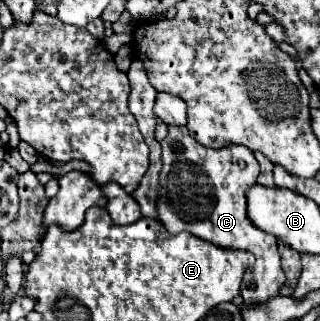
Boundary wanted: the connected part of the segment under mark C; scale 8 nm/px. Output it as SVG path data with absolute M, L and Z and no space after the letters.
M167 126L167 136L161 142L163 168L161 168L161 196L159 196L159 220L173 234L191 232L203 240L209 240L223 248L243 248L257 256L253 268L245 270L241 282L241 296L245 304L263 304L273 296L279 296L279 288L285 282L281 270L277 238L251 224L247 216L245 192L257 182L259 162L247 146L227 144L223 148L207 148L199 144L187 130L187 126Z

